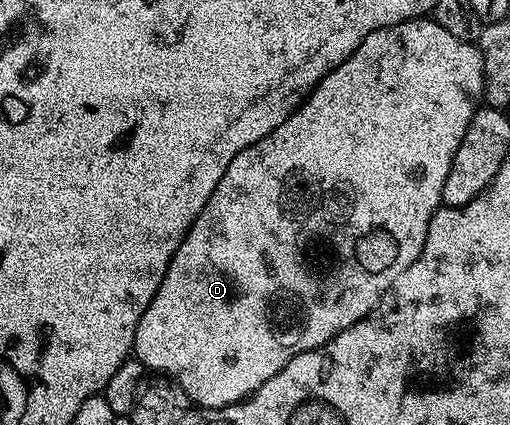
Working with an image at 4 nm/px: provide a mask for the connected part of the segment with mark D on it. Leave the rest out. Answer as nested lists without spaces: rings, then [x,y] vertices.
[[[421,18],[407,20],[382,30],[374,30],[334,70],[325,74],[308,94],[307,100],[296,111],[291,112],[266,138],[254,142],[222,174],[222,182],[210,194],[210,202],[200,211],[200,216],[190,226],[186,238],[178,246],[146,314],[138,322],[135,359],[141,360],[145,369],[156,374],[171,376],[186,390],[189,401],[201,408],[224,408],[227,404],[238,404],[257,392],[263,384],[270,382],[290,358],[306,350],[314,350],[332,340],[342,330],[354,326],[378,306],[378,302],[390,290],[390,286],[422,254],[426,242],[426,230],[430,218],[441,207],[442,182],[450,174],[458,142],[470,126],[476,109],[481,107],[484,94],[484,63],[479,47],[475,43],[454,38],[454,34],[442,30],[435,20]]]

